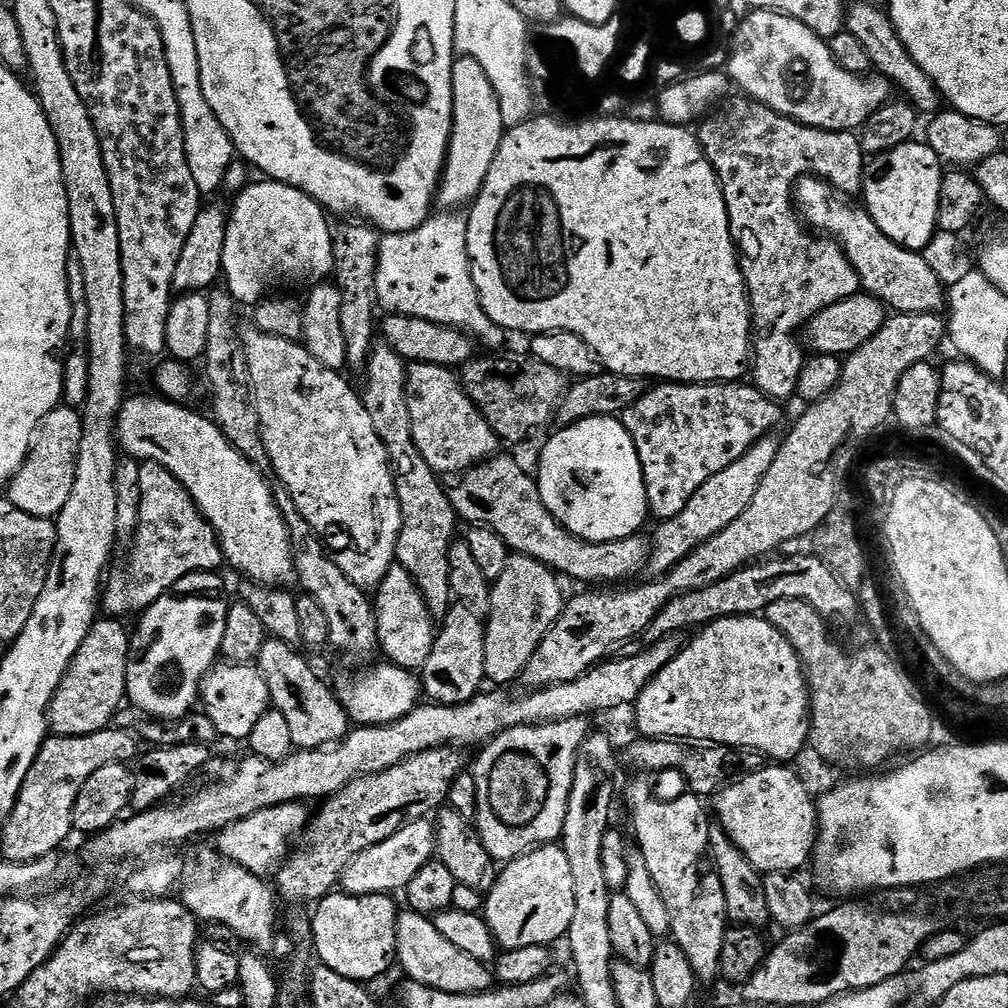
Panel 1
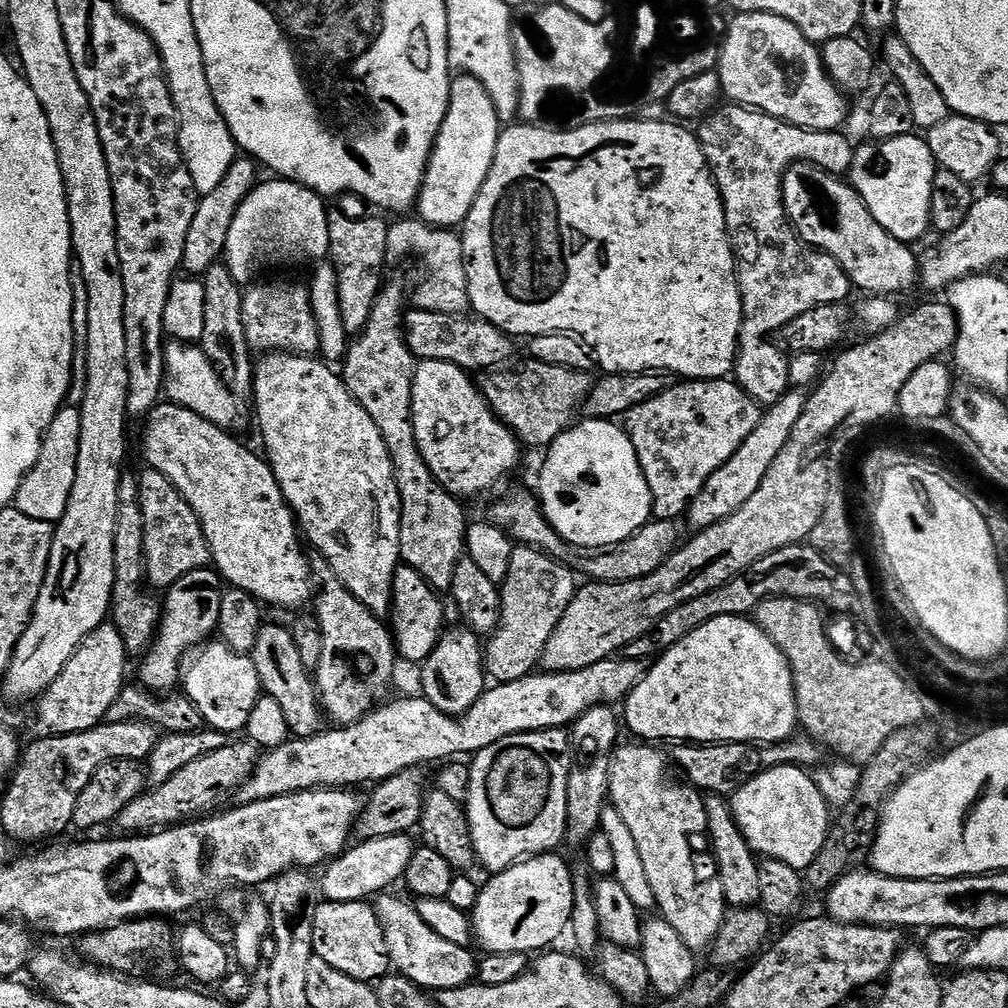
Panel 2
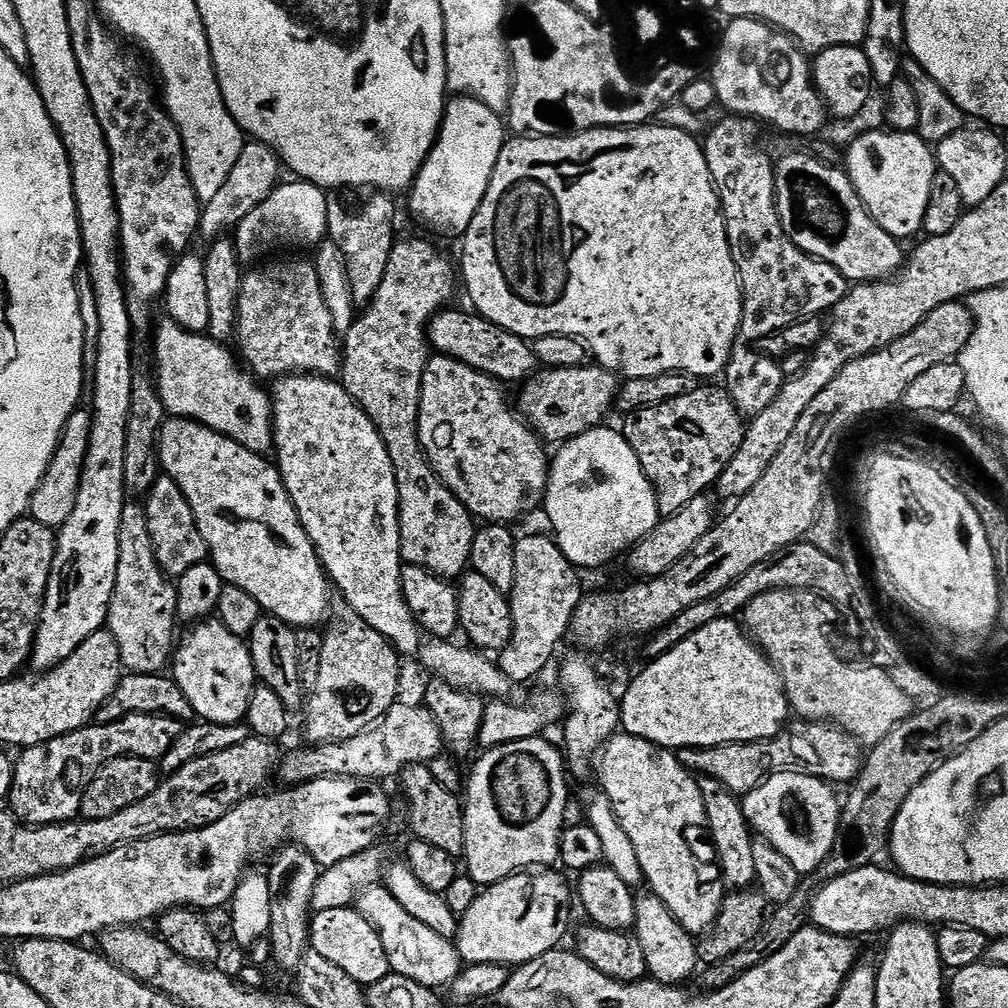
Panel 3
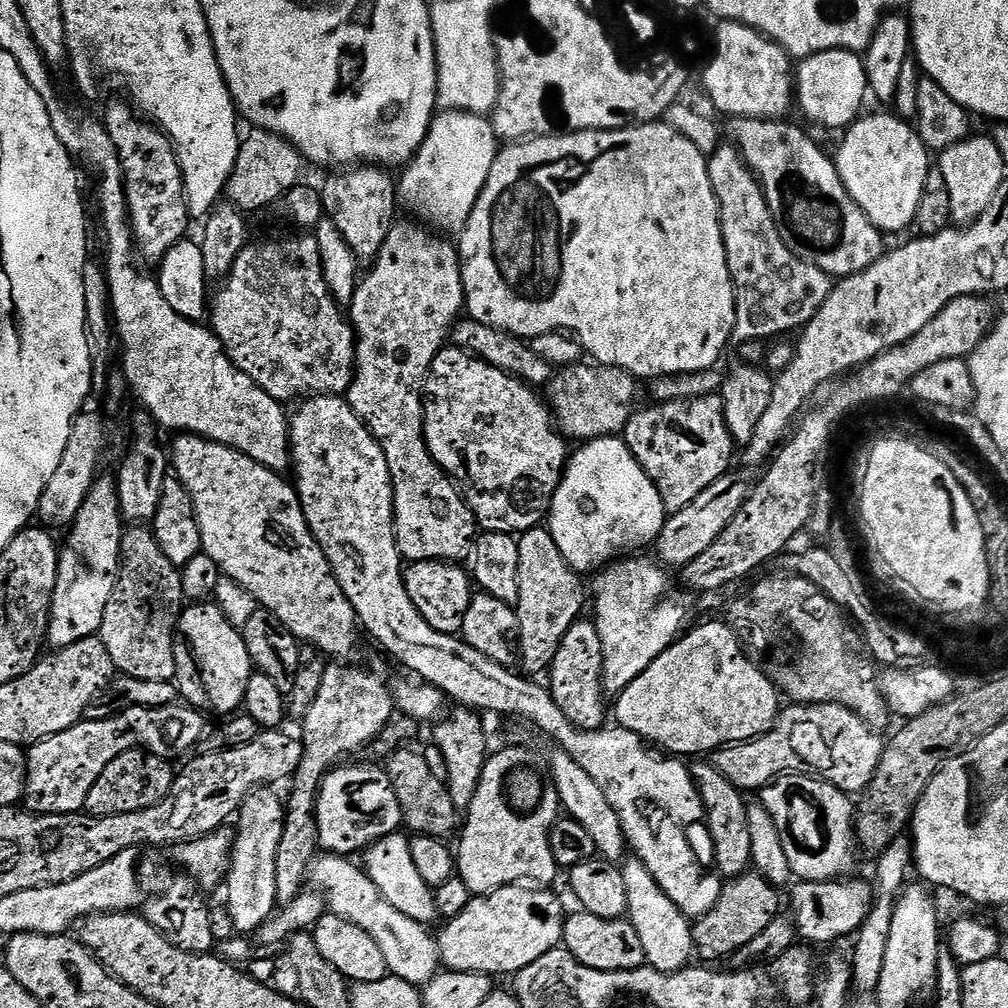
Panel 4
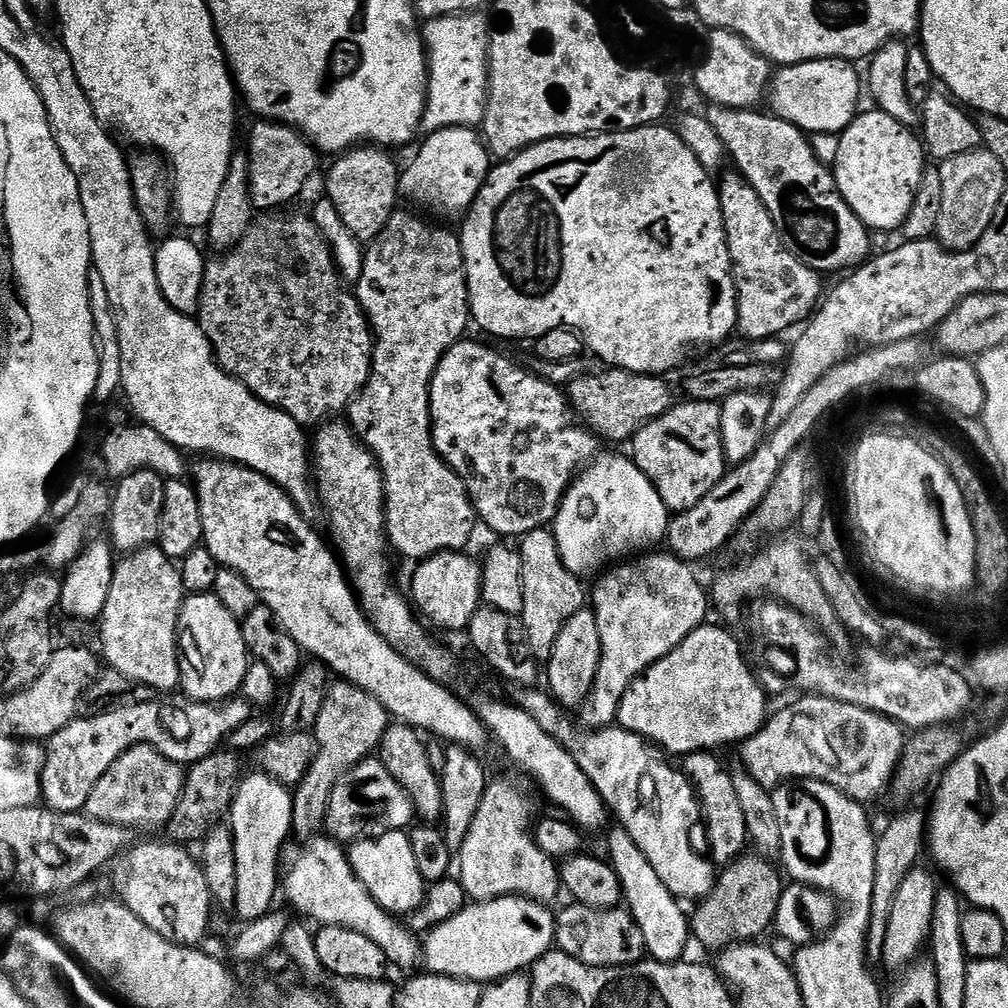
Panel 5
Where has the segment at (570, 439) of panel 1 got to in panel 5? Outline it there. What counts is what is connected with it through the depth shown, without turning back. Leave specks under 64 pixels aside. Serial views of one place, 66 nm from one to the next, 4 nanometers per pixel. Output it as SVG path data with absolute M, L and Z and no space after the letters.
M597 455L596 459L573 479L564 494L564 500L560 503L554 521L554 531L562 562L566 570L570 570L570 574L581 578L592 575L595 577L625 558L632 558L637 554L655 549L657 547L655 544L659 540L661 543L668 534L670 519L668 508L662 502L658 490L654 490L654 486L646 478L646 474L642 474L635 460L627 455L624 455L625 457L604 455Z

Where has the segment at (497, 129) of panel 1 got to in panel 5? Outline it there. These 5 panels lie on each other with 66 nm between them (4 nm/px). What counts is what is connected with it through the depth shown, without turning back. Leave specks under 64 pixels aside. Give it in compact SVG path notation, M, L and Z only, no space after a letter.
M443 128L431 133L416 157L403 169L400 190L416 204L432 212L467 213L490 171L490 153L475 128Z

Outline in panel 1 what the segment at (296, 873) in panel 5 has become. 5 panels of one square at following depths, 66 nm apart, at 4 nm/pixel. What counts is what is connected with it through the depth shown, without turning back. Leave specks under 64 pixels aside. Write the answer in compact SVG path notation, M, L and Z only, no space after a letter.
M404 910L396 918L396 955L398 964L404 967L404 976L417 980L434 990L446 990L454 994L463 992L487 992L493 987L494 976L483 960L470 958L458 946L438 934L435 923L420 912Z

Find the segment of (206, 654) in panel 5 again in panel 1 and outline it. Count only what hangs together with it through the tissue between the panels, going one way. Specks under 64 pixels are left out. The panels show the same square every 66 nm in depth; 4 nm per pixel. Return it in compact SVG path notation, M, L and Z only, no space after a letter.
M217 663L204 675L199 699L202 711L214 722L217 737L240 742L247 741L254 726L258 726L258 718L270 710L266 678L262 678L259 667L252 664Z

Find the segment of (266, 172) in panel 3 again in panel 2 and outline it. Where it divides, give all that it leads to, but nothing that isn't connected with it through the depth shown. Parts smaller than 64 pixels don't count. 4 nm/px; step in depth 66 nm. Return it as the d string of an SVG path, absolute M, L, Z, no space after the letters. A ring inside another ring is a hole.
M237 158L230 166L226 178L218 182L215 190L210 194L201 196L200 205L196 208L194 222L190 222L190 230L186 230L186 250L184 251L183 271L189 277L203 277L210 266L214 266L224 255L226 246L226 234L230 234L230 222L234 222L234 214L238 214L238 206L258 183L256 177L257 161L251 158ZM188 271L188 272L187 272Z

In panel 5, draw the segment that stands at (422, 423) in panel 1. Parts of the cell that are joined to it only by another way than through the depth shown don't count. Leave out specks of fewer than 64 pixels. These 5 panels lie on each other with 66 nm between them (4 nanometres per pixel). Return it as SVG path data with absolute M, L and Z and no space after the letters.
M465 338L459 340L454 346L450 346L450 350L446 350L446 354L438 362L438 370L434 370L432 385L428 387L430 408L432 410L432 445L438 450L440 457L452 467L454 474L458 474L464 480L468 497L472 499L472 506L476 509L479 523L483 527L485 524L490 531L497 532L500 538L508 538L504 536L522 538L527 532L533 532L551 525L555 521L556 512L560 508L560 503L564 500L564 494L571 486L574 477L581 469L596 459L601 451L600 447L602 447L601 441L587 427L568 428L570 401L567 395L557 385L546 382L525 365L524 368L520 364L515 364L510 357L503 356L502 353L495 352L494 349L487 348L486 345L479 344L476 340Z

